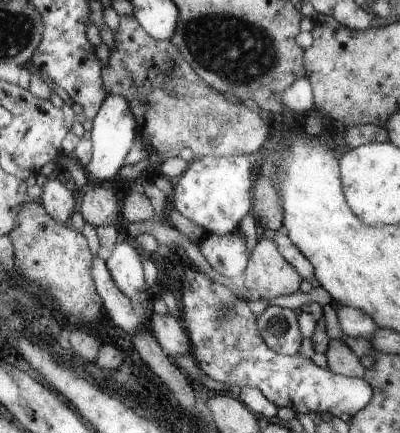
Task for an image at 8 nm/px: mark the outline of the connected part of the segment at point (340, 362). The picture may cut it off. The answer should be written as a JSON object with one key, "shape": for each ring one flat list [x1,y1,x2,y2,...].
{"shape":[[331,338,328,343,326,356,329,369,336,374,343,374,350,378,363,378,365,368,360,358,353,353,345,341]]}

